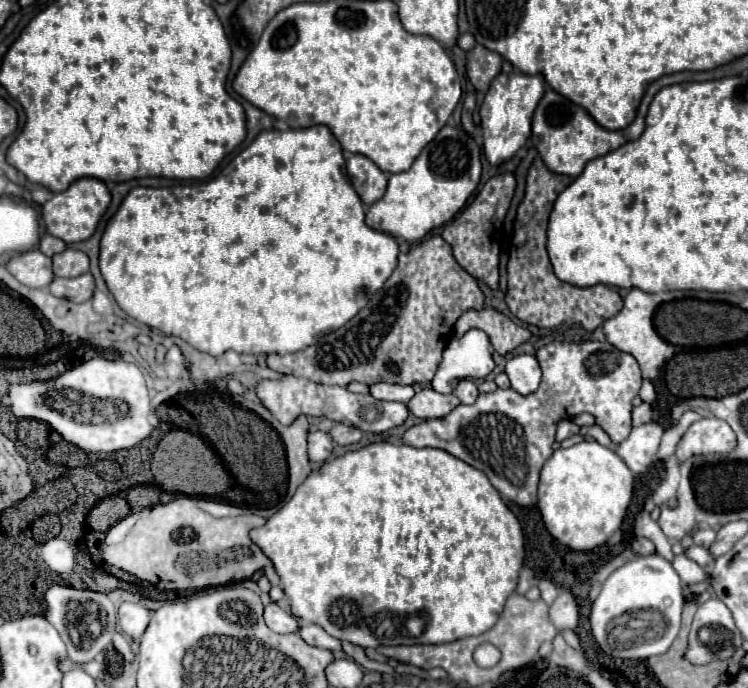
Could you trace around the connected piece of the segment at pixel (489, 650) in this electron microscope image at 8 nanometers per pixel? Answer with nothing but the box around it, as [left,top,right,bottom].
[475,644,501,668]

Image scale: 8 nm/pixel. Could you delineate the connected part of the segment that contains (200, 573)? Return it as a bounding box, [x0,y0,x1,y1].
[101,496,279,590]

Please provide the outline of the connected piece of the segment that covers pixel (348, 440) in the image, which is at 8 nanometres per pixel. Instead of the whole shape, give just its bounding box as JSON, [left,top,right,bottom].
[329,422,361,444]

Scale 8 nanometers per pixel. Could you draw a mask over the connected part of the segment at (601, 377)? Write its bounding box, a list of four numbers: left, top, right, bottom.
[401,340,641,506]

